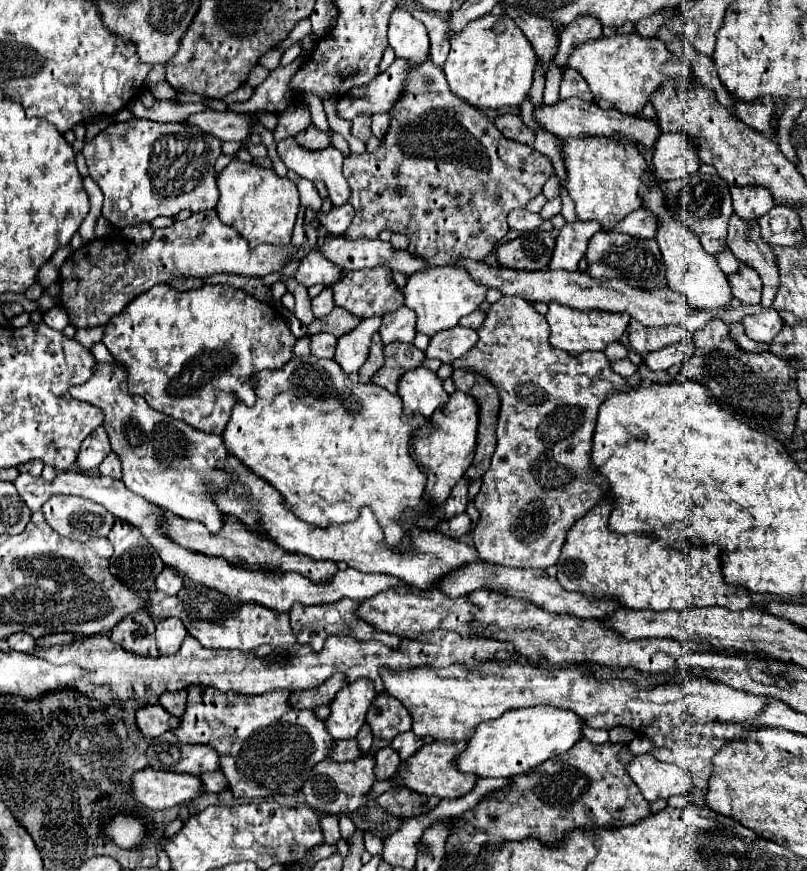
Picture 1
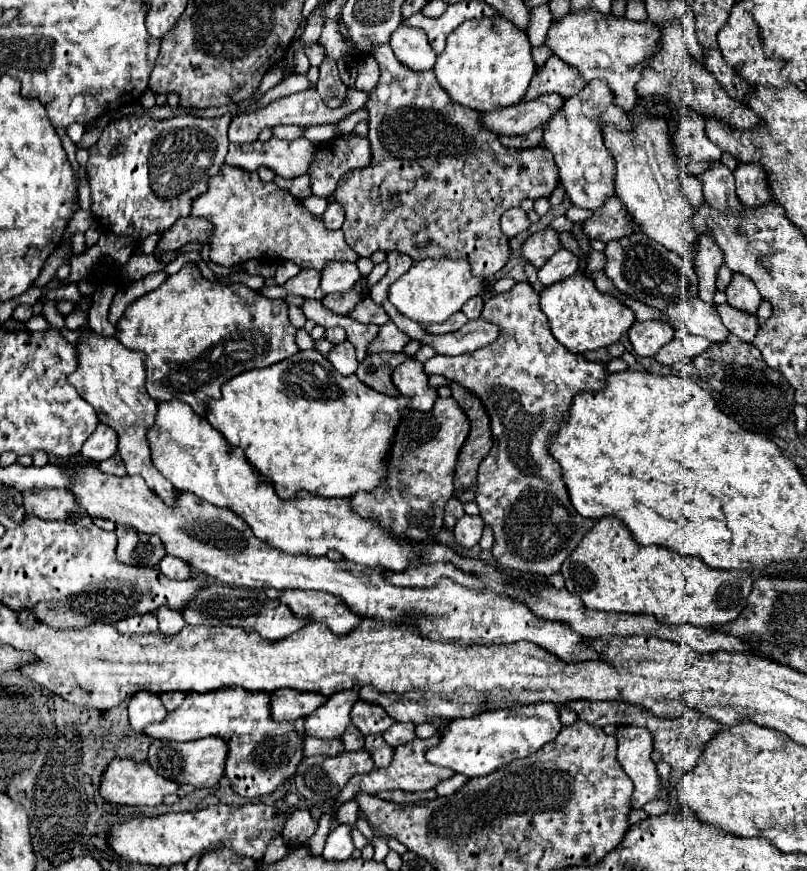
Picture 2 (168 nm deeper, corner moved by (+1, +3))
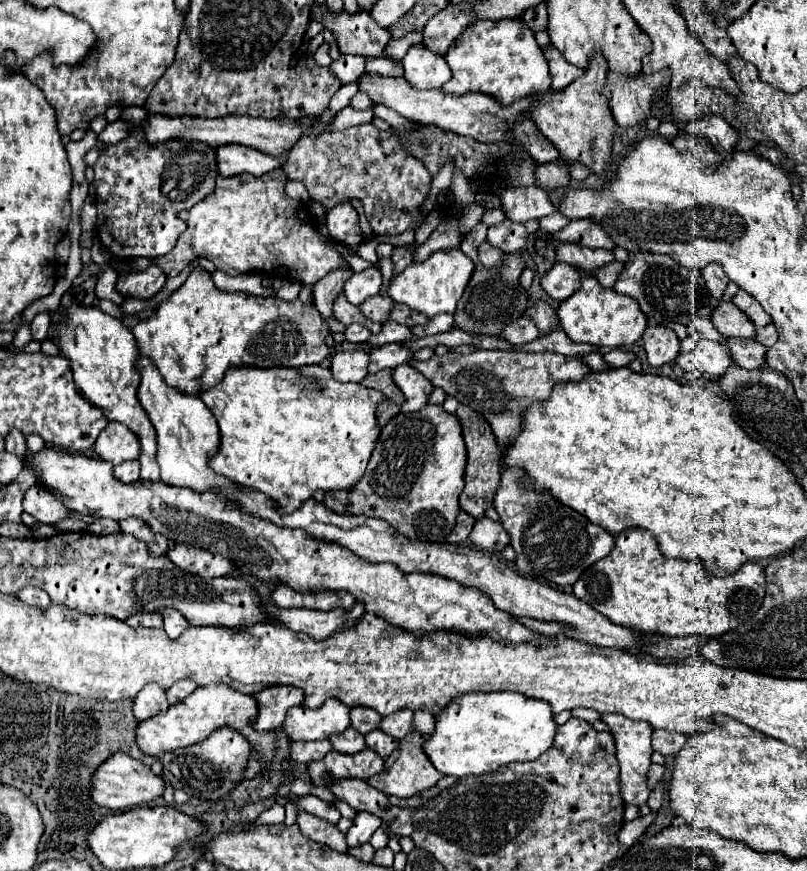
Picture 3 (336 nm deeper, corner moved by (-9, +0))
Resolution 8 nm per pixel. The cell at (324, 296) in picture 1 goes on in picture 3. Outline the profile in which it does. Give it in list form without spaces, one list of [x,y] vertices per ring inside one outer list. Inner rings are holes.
[[[377,295],[377,297],[371,297],[369,301],[365,301],[359,309],[363,311],[365,317],[369,317],[371,321],[377,321],[377,323],[385,323],[389,321],[389,313],[393,311],[393,301],[389,297],[383,297],[383,295]]]

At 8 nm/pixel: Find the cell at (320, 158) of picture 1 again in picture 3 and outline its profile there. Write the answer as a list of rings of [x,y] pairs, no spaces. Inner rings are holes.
[[[221,145],[217,147],[217,167],[219,175],[233,177],[241,173],[251,173],[255,177],[279,169],[285,163],[285,157],[269,157],[261,151],[245,149],[243,145]]]

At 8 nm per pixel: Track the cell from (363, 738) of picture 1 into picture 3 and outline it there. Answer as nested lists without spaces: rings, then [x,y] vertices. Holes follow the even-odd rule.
[[[353,727],[345,729],[345,733],[339,733],[337,737],[329,737],[329,741],[331,741],[333,749],[339,753],[357,753],[357,751],[365,749],[363,735],[357,733]]]

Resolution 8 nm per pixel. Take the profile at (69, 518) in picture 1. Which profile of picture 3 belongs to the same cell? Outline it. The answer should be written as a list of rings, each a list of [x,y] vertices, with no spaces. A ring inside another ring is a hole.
[[[33,485],[25,497],[23,497],[23,511],[33,515],[39,523],[57,523],[65,517],[69,517],[69,509],[45,487],[41,485]]]

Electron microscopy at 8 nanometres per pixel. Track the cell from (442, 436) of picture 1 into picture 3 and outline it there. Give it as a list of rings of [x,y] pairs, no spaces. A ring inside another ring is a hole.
[[[427,405],[425,409],[421,411],[415,411],[415,413],[399,413],[397,417],[393,417],[379,433],[379,439],[377,439],[377,445],[373,449],[373,457],[369,459],[369,465],[361,477],[361,481],[357,481],[357,485],[353,485],[353,489],[343,489],[341,493],[325,493],[325,505],[337,513],[343,513],[343,515],[367,515],[367,517],[379,517],[383,521],[387,521],[397,533],[405,535],[407,539],[419,539],[419,541],[429,541],[429,543],[445,543],[449,533],[453,531],[455,527],[455,519],[459,515],[459,495],[461,495],[461,489],[463,489],[463,473],[465,473],[465,463],[467,463],[467,451],[465,451],[465,443],[463,443],[463,433],[461,433],[461,425],[457,421],[455,415],[447,413],[441,405]]]

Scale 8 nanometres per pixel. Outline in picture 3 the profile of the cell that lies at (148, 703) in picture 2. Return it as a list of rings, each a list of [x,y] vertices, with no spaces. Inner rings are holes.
[[[147,685],[135,697],[133,713],[139,721],[145,721],[145,719],[149,719],[157,713],[163,713],[167,707],[169,707],[169,703],[167,703],[167,697],[165,697],[165,689],[161,689],[159,685]]]

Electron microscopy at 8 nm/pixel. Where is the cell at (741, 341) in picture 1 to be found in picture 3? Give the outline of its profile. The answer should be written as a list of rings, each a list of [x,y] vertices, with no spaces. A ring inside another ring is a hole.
[[[707,265],[703,269],[703,279],[705,279],[705,285],[707,285],[711,297],[721,299],[723,291],[725,291],[725,287],[729,283],[729,279],[727,279],[725,271],[721,269],[721,265]]]

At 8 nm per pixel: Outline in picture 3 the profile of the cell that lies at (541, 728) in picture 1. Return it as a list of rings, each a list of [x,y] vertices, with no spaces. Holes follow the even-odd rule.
[[[505,691],[505,693],[463,693],[461,697],[455,697],[451,705],[447,705],[445,711],[433,715],[435,717],[435,729],[429,733],[429,739],[425,741],[423,751],[427,753],[429,761],[435,765],[437,771],[443,775],[453,777],[467,777],[467,775],[481,775],[497,771],[499,767],[511,763],[511,761],[533,761],[541,753],[545,753],[553,737],[557,733],[557,723],[553,721],[553,711],[545,701],[523,697],[521,693]]]

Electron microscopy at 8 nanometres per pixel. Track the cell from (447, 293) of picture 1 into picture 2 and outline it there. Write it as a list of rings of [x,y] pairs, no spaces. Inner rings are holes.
[[[439,258],[439,260],[421,260],[415,262],[399,280],[395,280],[389,288],[389,302],[409,320],[417,322],[421,328],[429,324],[443,324],[451,314],[459,312],[461,306],[481,294],[483,280],[471,274],[471,266],[463,260]]]

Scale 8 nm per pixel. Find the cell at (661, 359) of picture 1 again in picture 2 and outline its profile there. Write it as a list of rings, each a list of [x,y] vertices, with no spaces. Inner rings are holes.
[[[683,334],[679,338],[673,338],[671,342],[667,342],[667,346],[663,346],[657,354],[655,360],[659,364],[671,366],[675,362],[681,362],[685,358],[692,359],[693,356],[701,354],[705,348],[709,346],[707,338],[703,336],[693,336],[693,334]]]

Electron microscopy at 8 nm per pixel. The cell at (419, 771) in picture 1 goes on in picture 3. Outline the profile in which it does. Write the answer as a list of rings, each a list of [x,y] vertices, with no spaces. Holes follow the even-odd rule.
[[[409,733],[409,737],[403,737],[397,745],[397,749],[385,759],[385,769],[383,773],[375,775],[375,777],[369,777],[365,779],[371,787],[383,791],[385,795],[397,795],[397,797],[413,797],[417,795],[419,791],[423,789],[429,789],[429,787],[435,787],[435,783],[443,777],[443,773],[437,773],[437,769],[433,769],[429,757],[425,757],[425,753],[421,751],[423,743],[425,743],[427,735],[423,733]]]

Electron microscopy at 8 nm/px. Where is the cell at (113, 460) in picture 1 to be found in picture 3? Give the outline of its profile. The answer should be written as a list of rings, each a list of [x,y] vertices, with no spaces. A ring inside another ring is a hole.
[[[125,461],[115,467],[113,475],[123,483],[133,483],[139,479],[139,461]]]

